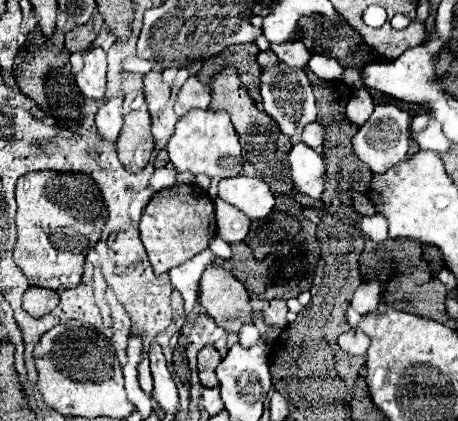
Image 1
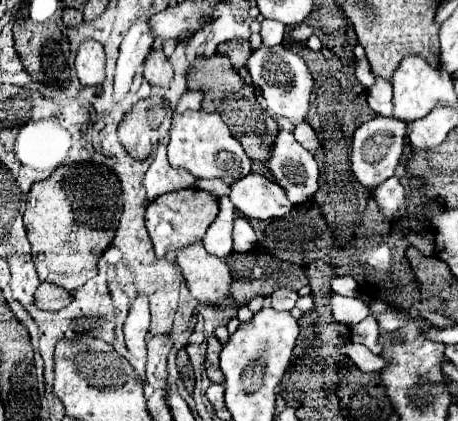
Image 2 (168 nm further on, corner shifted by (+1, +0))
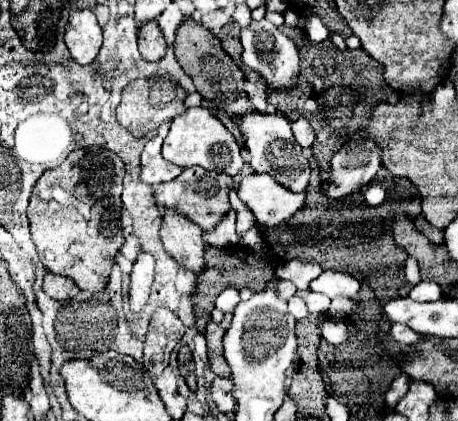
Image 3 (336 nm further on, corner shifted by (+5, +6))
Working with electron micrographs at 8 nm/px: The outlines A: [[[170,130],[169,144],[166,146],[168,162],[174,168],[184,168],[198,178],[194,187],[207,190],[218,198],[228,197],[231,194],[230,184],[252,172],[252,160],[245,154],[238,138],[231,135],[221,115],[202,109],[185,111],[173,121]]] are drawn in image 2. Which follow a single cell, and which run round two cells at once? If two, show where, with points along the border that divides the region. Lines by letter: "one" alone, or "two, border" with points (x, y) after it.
A: two, border (198, 179), (200, 177), (218, 177), (229, 185)

